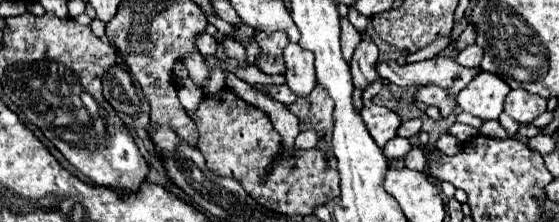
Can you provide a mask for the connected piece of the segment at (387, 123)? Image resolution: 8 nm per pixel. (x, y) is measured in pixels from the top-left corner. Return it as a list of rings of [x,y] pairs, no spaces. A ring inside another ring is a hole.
[[[382,78],[371,84],[362,94],[362,120],[370,132],[370,136],[376,140],[376,144],[382,148],[388,140],[396,136],[396,130],[400,126],[400,116],[384,106],[372,104],[372,98],[381,90]]]

